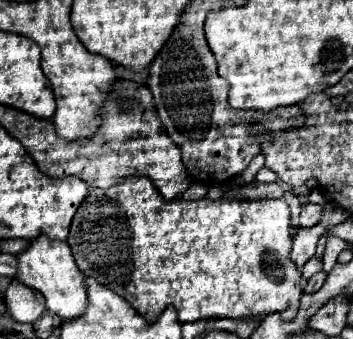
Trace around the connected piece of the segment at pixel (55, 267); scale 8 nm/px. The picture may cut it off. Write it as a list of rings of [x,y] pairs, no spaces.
[[[46,236],[32,240],[26,252],[18,254],[18,276],[16,278],[22,284],[38,290],[46,298],[46,308],[64,320],[82,316],[84,308],[88,306],[84,274],[76,268],[76,262],[72,260],[72,250],[68,248],[66,242],[58,242],[58,240],[52,242]]]

